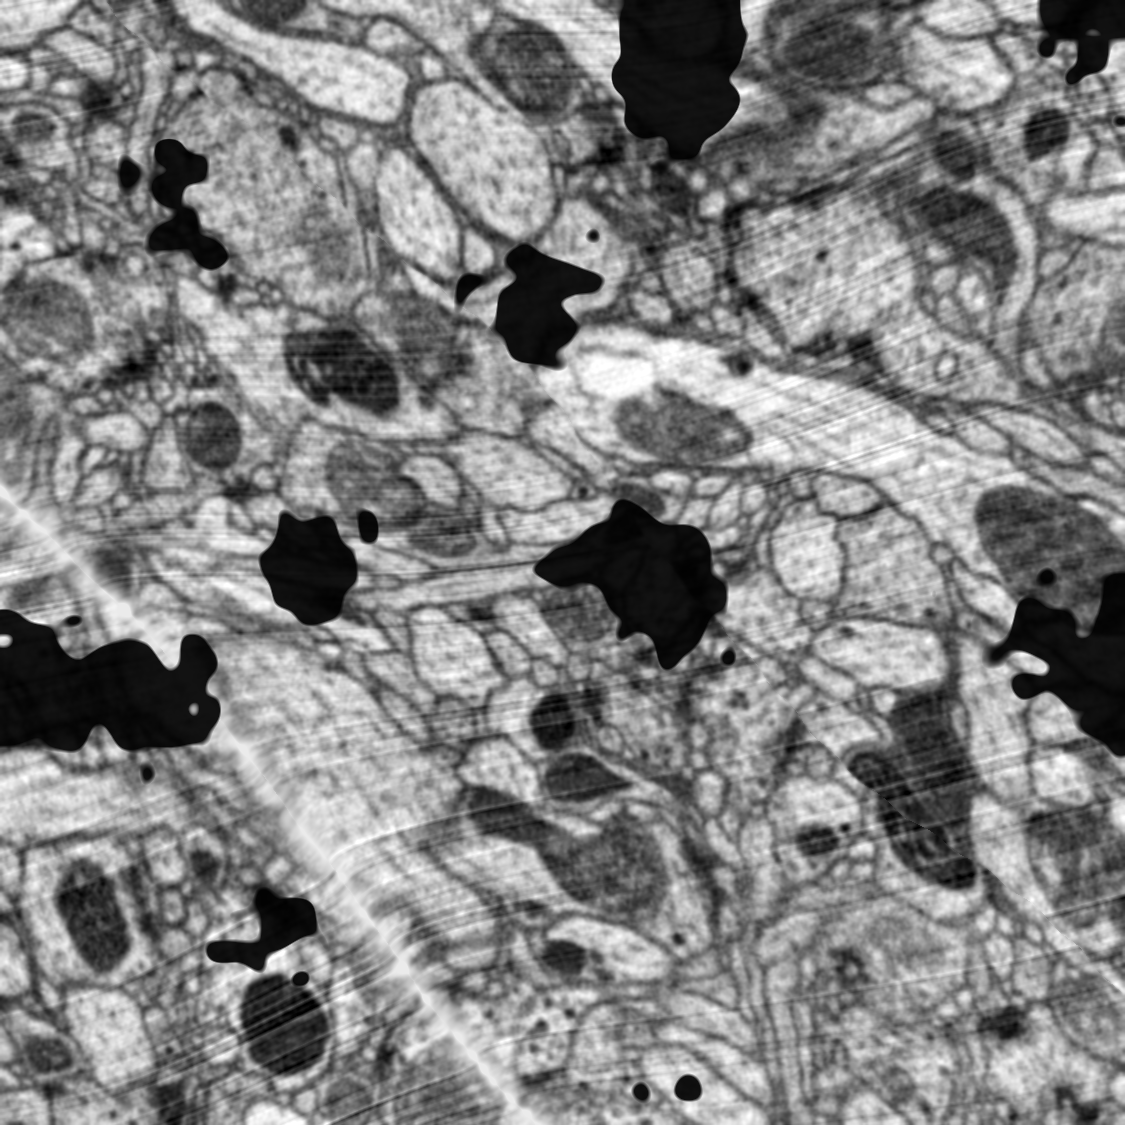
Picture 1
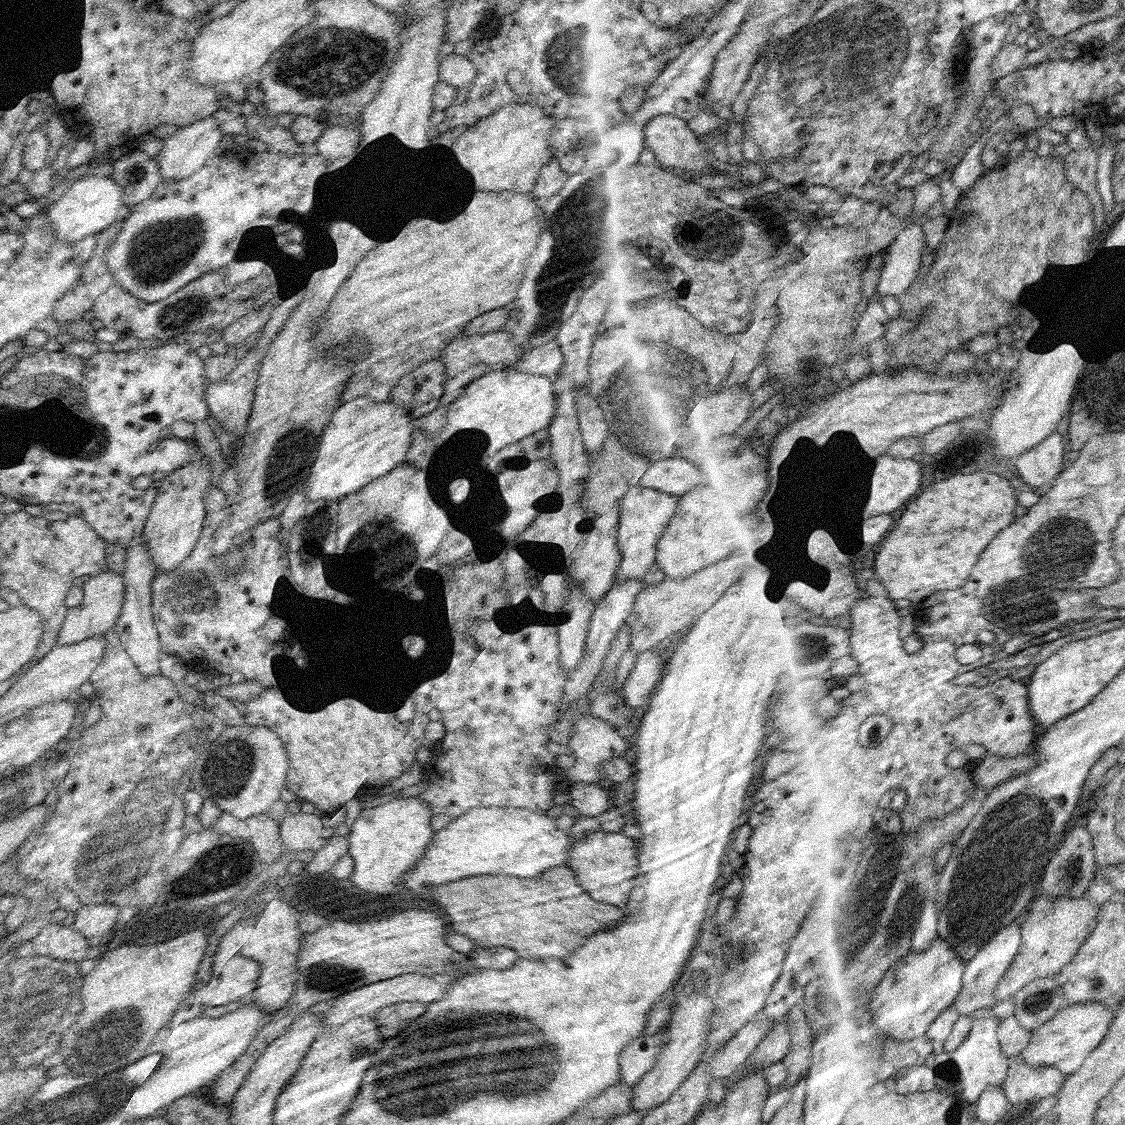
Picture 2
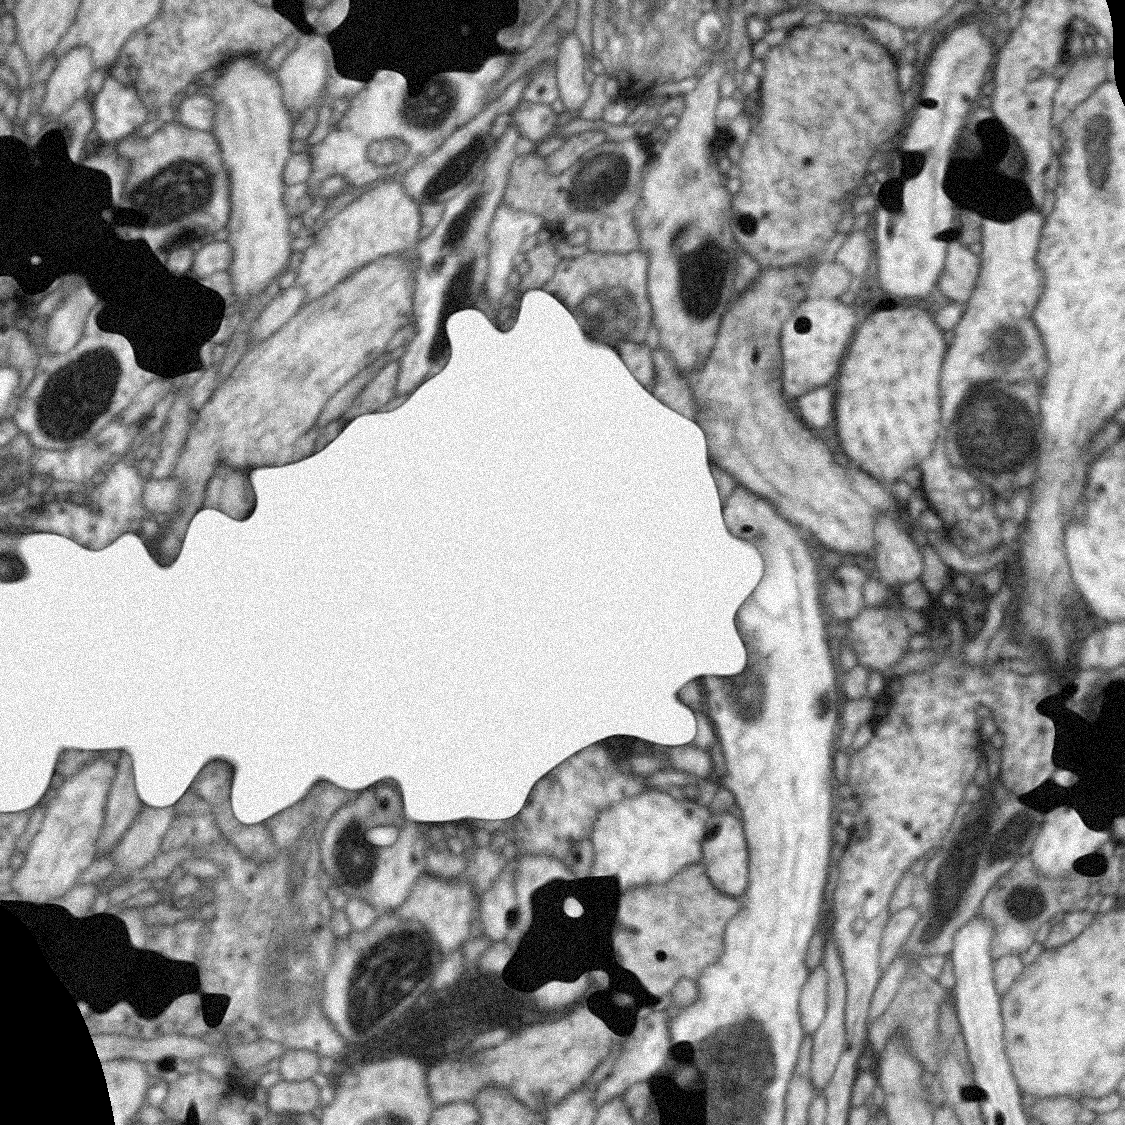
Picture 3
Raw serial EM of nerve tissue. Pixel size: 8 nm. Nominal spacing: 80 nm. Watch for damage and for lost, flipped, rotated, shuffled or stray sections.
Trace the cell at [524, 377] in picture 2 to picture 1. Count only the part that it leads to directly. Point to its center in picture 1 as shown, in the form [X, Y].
[454, 662]

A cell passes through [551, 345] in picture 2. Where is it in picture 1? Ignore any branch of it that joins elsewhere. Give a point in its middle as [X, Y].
[393, 623]

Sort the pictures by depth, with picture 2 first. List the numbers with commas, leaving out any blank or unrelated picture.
2, 3, 1

